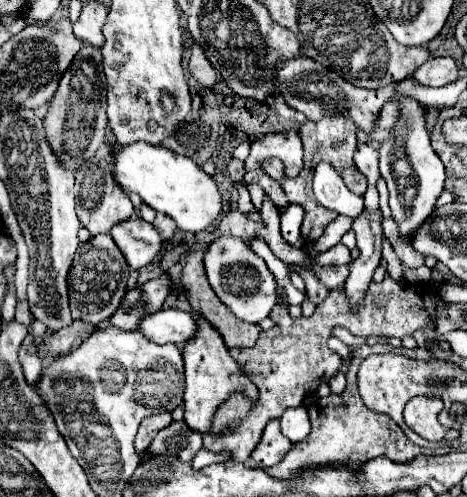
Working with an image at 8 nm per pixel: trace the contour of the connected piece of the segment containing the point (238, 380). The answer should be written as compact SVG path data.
M194 312L194 320L196 320L198 330L184 344L184 348L182 348L184 372L186 372L186 390L184 390L184 406L186 408L184 408L184 422L192 430L198 430L200 434L204 434L204 432L210 432L212 416L214 416L218 404L222 404L230 392L234 392L236 388L240 388L250 398L256 398L256 388L240 372L240 366L228 354L228 348L226 348L226 344L222 340L220 332L216 332L216 328L212 328L212 324L208 324L208 320L204 320L198 312Z

